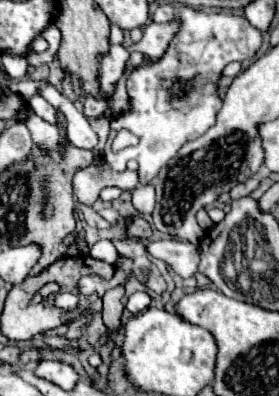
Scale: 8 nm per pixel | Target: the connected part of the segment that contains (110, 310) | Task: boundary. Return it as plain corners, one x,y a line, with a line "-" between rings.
116,286
116,288
108,290
108,292
104,294
104,298
102,298
102,300
104,300
102,316
104,316
104,324
106,324
106,328
108,328
106,336
100,338
102,344
106,344
108,336
114,334
114,332
118,330
118,326
120,326
120,318
122,318
122,310
124,310
124,306
122,306
122,302
120,302
122,296
124,296
124,286

